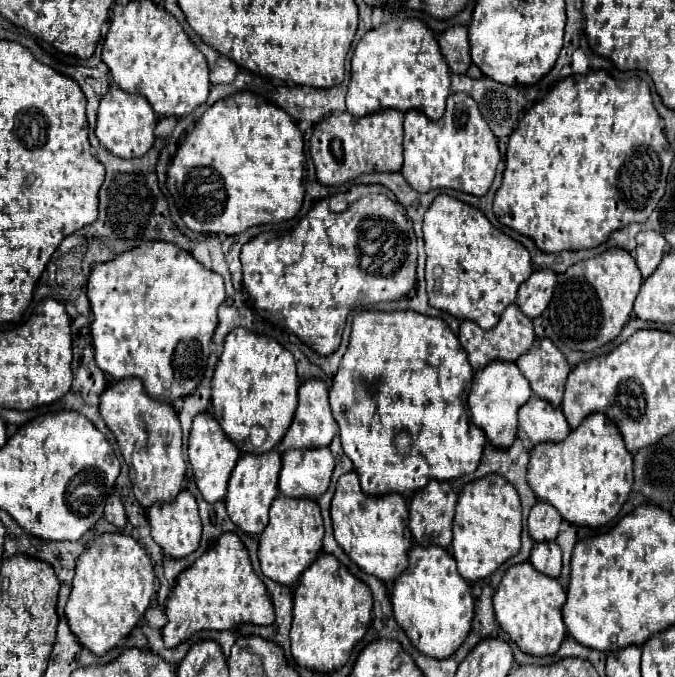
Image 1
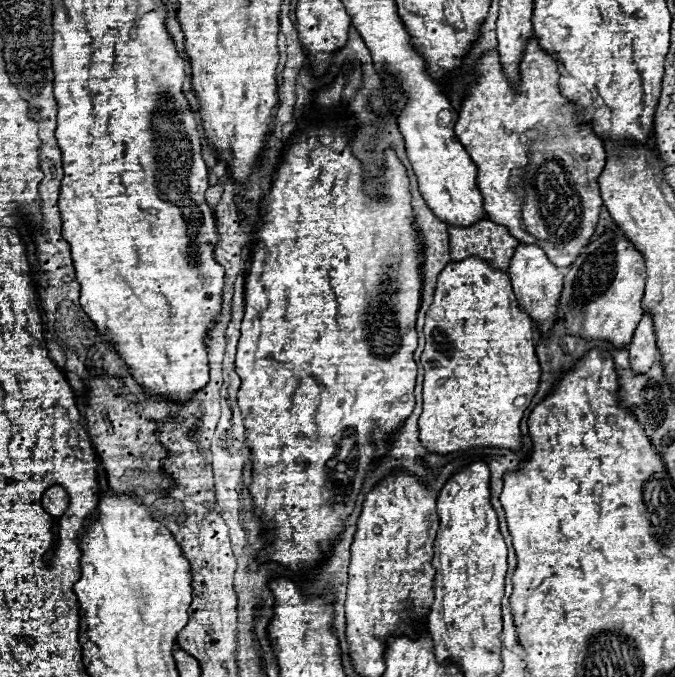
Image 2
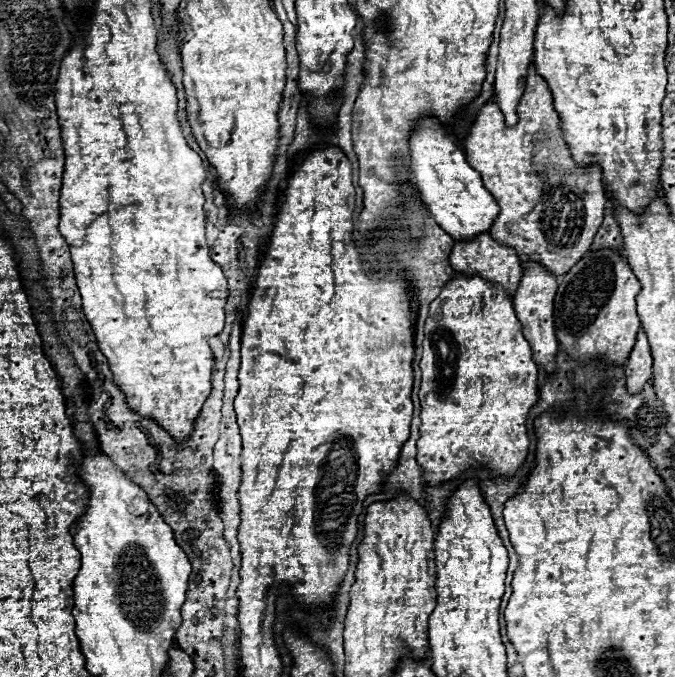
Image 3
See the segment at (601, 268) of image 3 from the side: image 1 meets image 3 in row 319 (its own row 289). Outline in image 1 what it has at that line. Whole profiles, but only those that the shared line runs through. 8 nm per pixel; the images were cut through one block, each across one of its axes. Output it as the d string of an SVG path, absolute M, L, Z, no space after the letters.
M610 248L594 258L588 260L580 260L576 264L572 264L564 274L562 280L558 276L558 284L554 290L554 296L550 300L550 308L548 308L548 320L554 328L554 334L572 350L596 350L600 346L604 346L606 342L614 340L622 326L630 320L632 316L632 304L636 300L638 288L642 284L642 274L638 272L638 264L634 264L634 256L628 250L620 250L620 248Z

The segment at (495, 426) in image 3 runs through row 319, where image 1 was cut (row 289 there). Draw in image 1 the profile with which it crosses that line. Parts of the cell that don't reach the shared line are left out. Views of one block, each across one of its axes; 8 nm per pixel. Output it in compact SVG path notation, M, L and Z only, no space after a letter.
M438 194L424 216L422 230L430 306L450 312L458 320L474 320L482 328L496 326L500 312L516 300L518 286L534 270L530 252L492 226L478 208L448 194Z

